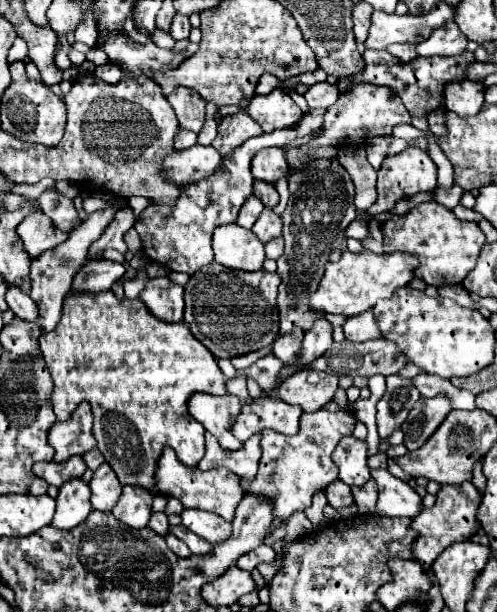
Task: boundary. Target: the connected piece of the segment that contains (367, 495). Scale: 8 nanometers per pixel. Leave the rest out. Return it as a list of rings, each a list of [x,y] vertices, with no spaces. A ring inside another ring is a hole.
[[[369,479],[363,487],[353,487],[353,497],[355,505],[359,507],[359,513],[375,513],[375,503],[377,503],[377,485],[373,479]]]

